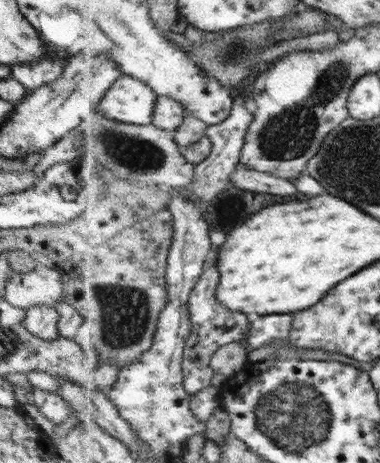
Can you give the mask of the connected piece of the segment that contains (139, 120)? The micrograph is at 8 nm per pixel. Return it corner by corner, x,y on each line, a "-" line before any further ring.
122,74
99,103
99,112
124,124
150,125
159,97
144,81

